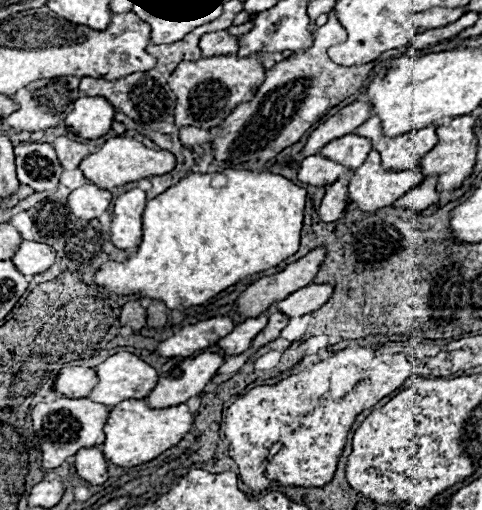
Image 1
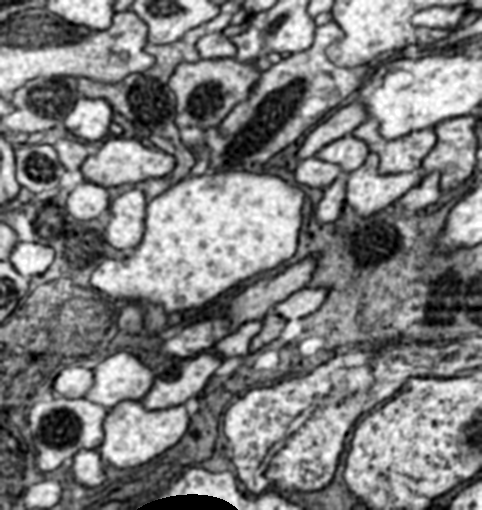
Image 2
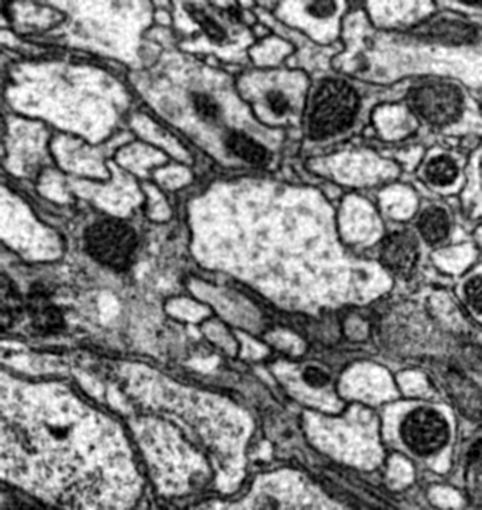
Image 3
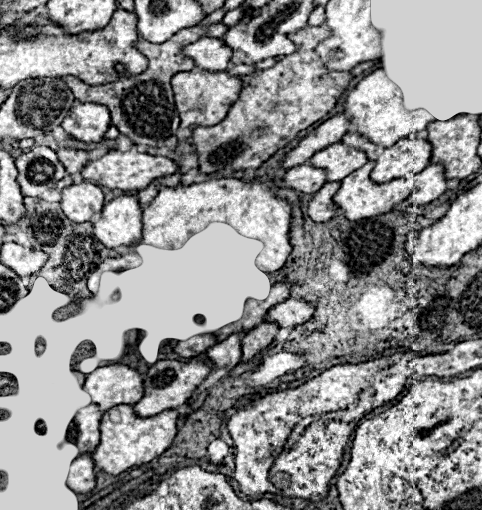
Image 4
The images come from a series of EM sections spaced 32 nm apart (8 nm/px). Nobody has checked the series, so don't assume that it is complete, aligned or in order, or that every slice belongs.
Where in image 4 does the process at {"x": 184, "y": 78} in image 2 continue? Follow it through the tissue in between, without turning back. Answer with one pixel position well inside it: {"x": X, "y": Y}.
{"x": 203, "y": 98}

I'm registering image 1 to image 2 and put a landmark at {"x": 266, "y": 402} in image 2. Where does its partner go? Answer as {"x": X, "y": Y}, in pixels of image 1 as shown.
{"x": 266, "y": 402}

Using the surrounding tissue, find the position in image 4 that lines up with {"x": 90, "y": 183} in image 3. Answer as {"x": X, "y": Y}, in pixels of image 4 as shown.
{"x": 391, "y": 183}

